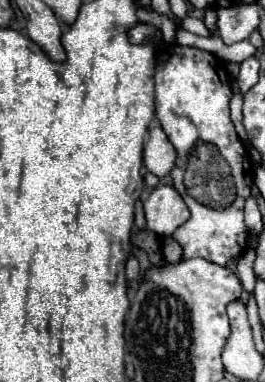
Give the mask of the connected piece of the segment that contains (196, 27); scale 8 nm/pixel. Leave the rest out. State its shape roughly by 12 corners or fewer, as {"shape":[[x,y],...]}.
{"shape":[[184,18],[182,28],[198,36],[210,36],[204,22]]}

